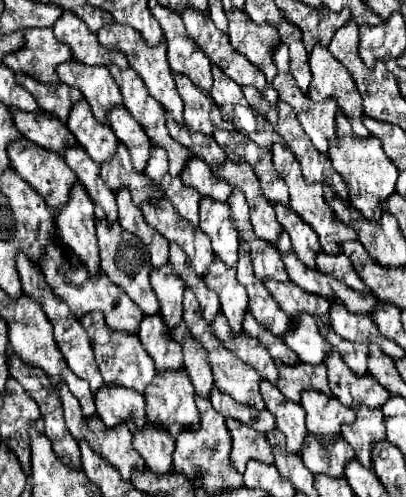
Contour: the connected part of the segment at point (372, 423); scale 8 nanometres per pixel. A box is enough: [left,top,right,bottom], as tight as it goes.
[341,408,385,466]

